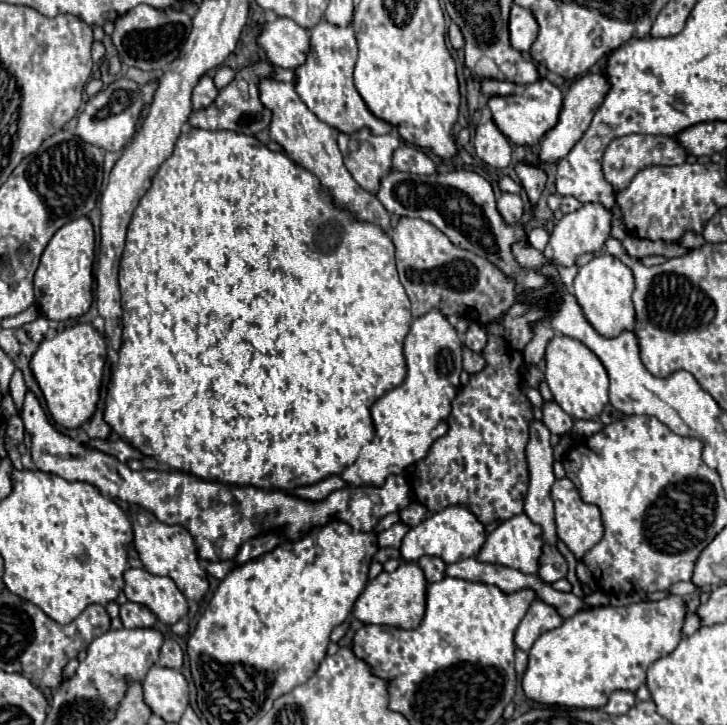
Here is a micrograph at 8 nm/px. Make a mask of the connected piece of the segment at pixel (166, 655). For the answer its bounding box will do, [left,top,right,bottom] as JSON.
[158,638,184,668]

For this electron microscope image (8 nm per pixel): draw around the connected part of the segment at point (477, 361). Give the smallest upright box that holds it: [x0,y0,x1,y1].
[464,346,484,374]

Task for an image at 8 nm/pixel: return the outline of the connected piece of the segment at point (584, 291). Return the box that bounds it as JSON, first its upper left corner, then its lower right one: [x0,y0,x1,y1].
[574,254,634,338]

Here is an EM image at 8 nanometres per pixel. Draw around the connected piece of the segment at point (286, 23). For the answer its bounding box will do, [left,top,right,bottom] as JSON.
[258,18,310,70]

